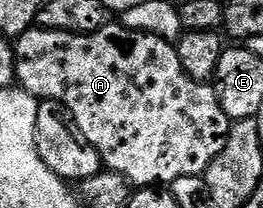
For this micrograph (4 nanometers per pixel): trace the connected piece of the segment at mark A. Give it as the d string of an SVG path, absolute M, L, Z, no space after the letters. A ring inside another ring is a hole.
M107 23L94 33L25 29L16 38L16 81L39 99L53 99L68 109L70 105L77 132L87 137L85 140L96 150L101 164L125 176L134 187L154 187L162 183L158 181L172 183L180 177L205 174L230 134L232 122L220 107L215 86L187 77L171 42L121 23Z

